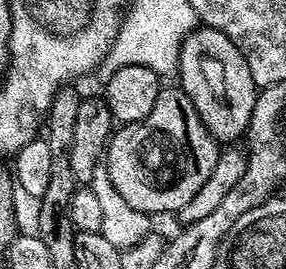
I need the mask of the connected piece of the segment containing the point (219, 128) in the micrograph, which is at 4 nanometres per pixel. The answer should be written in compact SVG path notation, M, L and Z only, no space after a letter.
M203 25L191 31L180 47L179 75L179 86L194 101L194 109L213 139L236 139L247 132L258 88L246 57L226 33Z

